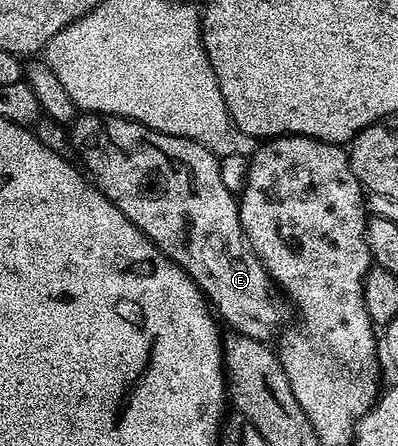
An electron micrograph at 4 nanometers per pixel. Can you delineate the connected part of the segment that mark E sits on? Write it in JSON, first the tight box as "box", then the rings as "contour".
{"box":[68,112,285,340],"contour":[[[81,112],[68,131],[70,147],[74,151],[77,149],[80,165],[91,175],[97,189],[102,190],[107,200],[111,200],[111,204],[115,204],[115,208],[119,208],[119,212],[139,227],[171,261],[192,276],[195,285],[211,303],[216,317],[224,325],[226,322],[230,331],[248,338],[269,340],[273,333],[276,335],[282,329],[285,310],[277,303],[275,283],[245,240],[239,202],[221,175],[222,163],[217,155],[203,148],[201,142],[152,130],[129,118]]]}

